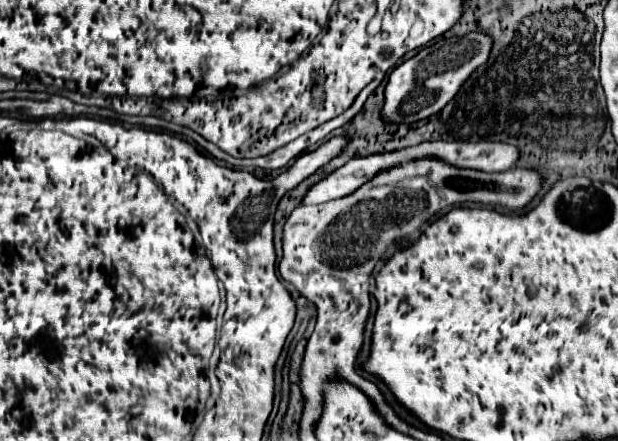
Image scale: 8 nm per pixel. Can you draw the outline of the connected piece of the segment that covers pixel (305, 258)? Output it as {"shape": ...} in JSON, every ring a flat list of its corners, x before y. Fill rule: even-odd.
{"shape":[[425,158,425,160,407,162,407,164,401,164,399,168,381,172,371,182,367,182,357,192,345,198,331,200,317,206,297,206,293,214,289,216,283,230,283,260,279,264,279,272,283,280,295,284,295,288,317,306,317,326,315,326,313,336,307,342,305,360,301,366,301,390,305,394,303,418,307,418,307,414,317,414,317,416,321,414,323,382,327,382,331,374,339,374,339,378,347,378,351,386,359,386,359,390,363,390,363,394,367,394,371,402,375,402,375,406,381,408,383,412,393,410,379,394,379,388,355,372,355,360,363,344,363,328,365,328,365,322,369,316,369,304,371,304,369,302,369,274,373,272,375,262,383,256,385,248,391,242,395,242,401,236,417,234,423,222,427,222,445,206,481,202,481,204,491,204,491,206,507,206,513,210,523,208,539,192,539,186,541,186,541,178,535,170,515,168,515,170,505,170,497,174,485,174,477,170,461,170,461,168,449,166,447,162]]}

